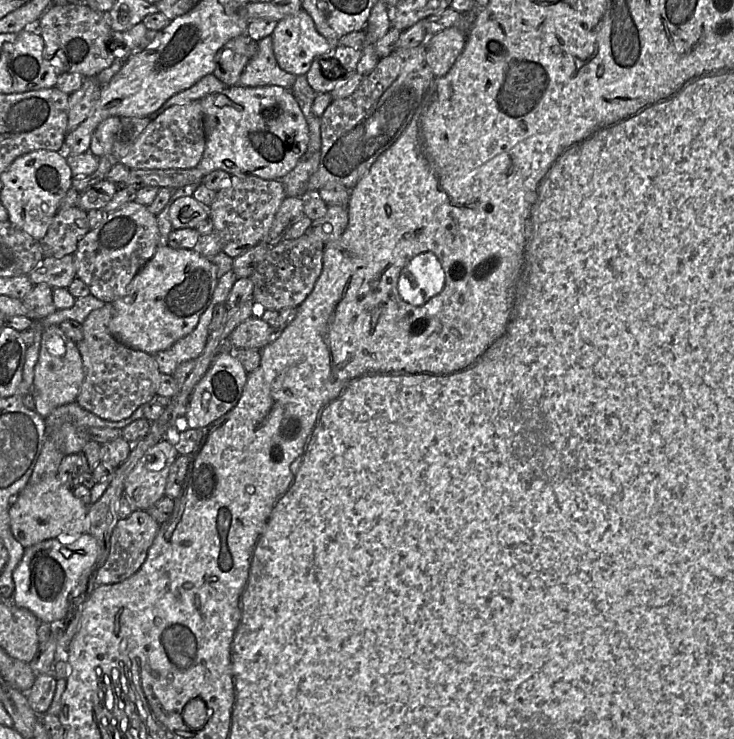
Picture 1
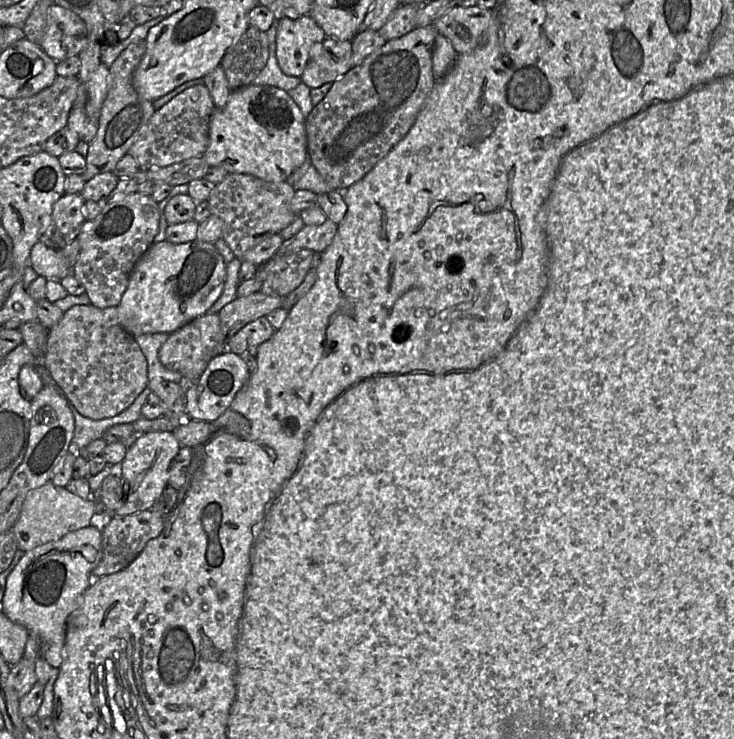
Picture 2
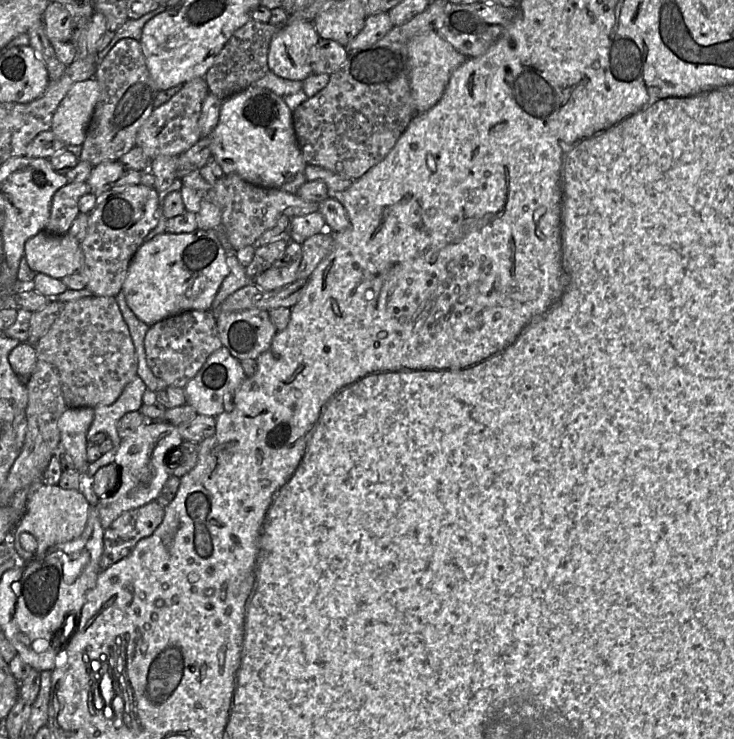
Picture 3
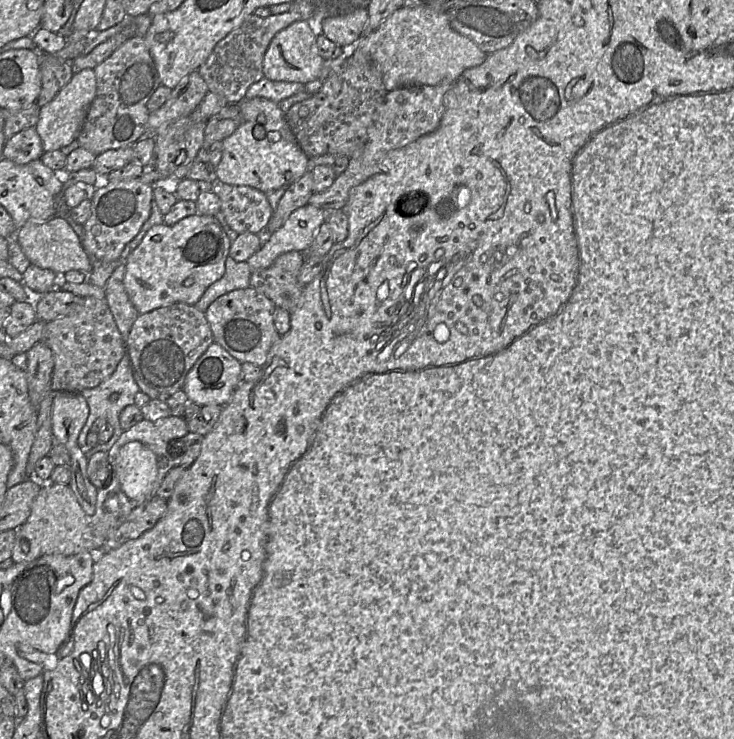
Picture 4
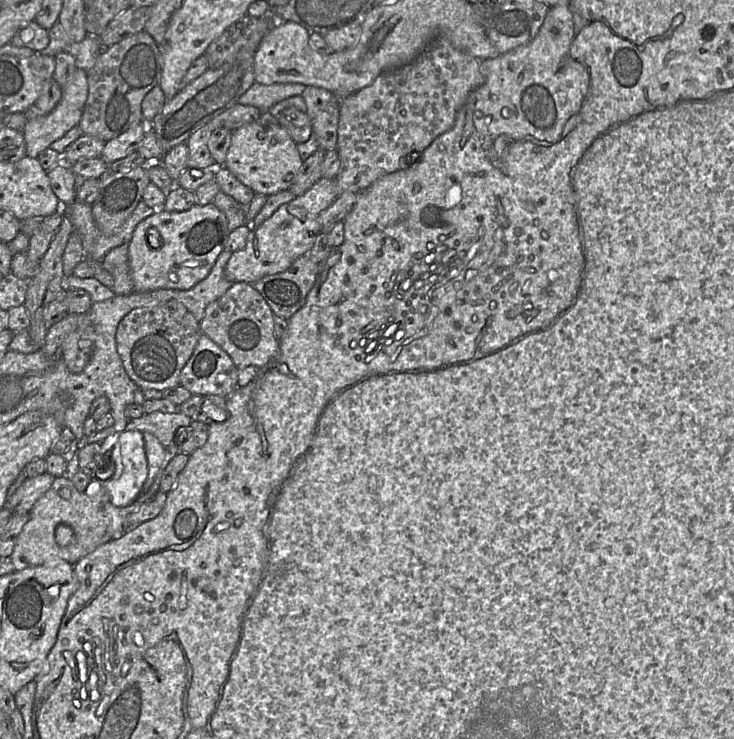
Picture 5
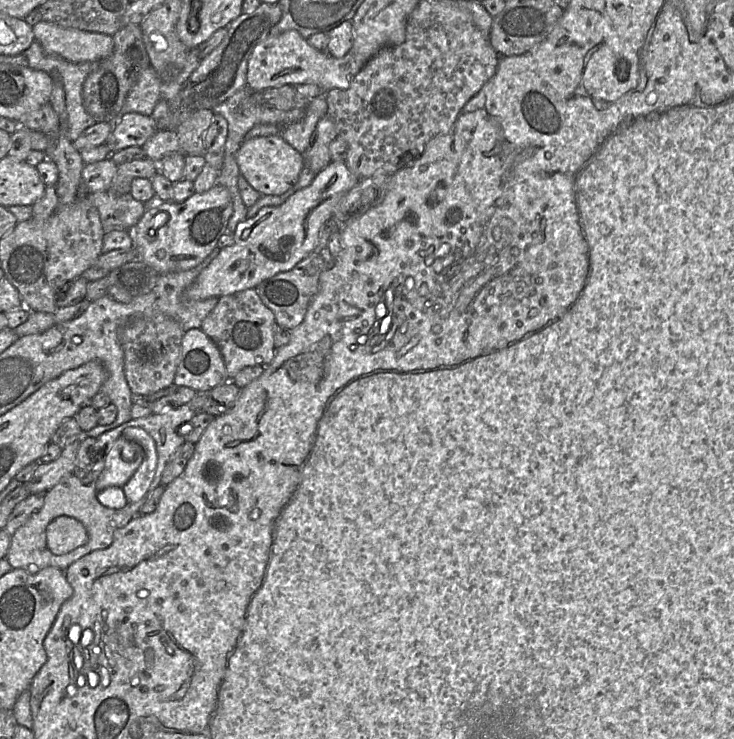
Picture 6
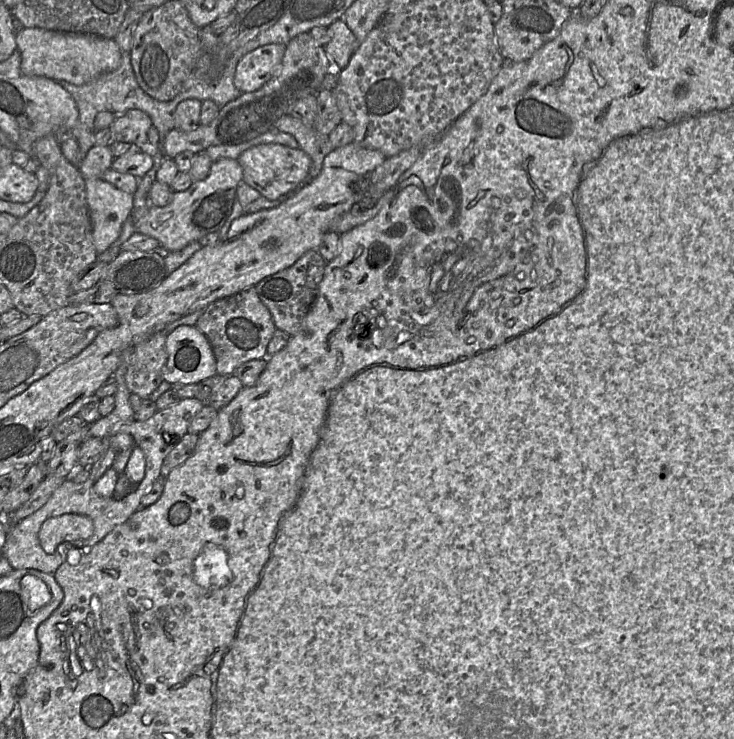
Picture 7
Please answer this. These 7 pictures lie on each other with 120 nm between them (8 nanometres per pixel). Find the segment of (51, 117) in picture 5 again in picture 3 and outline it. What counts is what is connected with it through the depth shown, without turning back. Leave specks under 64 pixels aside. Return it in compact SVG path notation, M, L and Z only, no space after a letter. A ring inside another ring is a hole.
M94 77L75 83L59 103L50 131L65 145L82 145L98 97L99 85Z

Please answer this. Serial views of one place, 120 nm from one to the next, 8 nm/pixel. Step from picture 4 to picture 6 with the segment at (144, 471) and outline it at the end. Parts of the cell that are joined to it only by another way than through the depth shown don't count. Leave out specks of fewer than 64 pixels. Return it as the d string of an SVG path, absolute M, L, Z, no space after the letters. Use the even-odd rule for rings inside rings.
M123 436L117 438L104 455L103 469L96 481L96 491L108 488L122 488L141 465L144 458L142 447Z

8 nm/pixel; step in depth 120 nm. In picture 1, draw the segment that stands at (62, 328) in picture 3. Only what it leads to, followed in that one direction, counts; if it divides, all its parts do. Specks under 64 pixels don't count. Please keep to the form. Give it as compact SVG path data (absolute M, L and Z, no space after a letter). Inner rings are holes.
M105 304L93 310L81 324L83 339L76 346L82 357L85 378L76 402L102 419L120 421L156 396L161 372L153 355L130 348L112 336L109 331L112 315L112 304Z

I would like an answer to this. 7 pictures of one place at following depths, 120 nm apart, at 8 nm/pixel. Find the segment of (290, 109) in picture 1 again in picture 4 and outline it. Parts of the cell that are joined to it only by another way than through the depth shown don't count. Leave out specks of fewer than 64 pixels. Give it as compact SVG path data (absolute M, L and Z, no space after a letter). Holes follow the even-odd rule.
M255 97L252 99L243 98L240 102L232 104L239 106L242 122L231 135L222 140L222 158L216 167L219 181L231 185L250 186L264 193L269 193L283 186L289 186L307 172L309 157L300 147L287 124L285 113L277 103L263 97Z

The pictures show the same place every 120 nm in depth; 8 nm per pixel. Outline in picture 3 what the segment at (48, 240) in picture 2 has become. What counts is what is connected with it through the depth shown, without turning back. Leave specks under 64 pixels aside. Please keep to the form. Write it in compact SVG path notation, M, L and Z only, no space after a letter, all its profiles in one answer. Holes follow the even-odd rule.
M86 182L67 183L58 189L51 201L50 216L45 231L51 235L64 235L80 213L78 201L81 196L90 192Z

